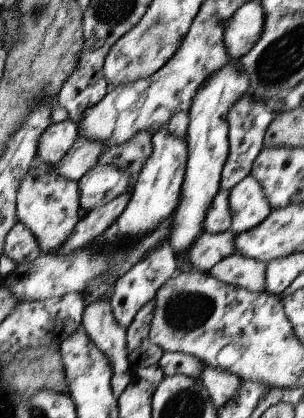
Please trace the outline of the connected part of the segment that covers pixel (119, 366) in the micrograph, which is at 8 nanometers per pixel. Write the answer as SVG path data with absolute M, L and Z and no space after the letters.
M109 299L87 305L81 324L110 362L112 391L118 399L130 383L133 370L128 361L126 330L115 322Z

